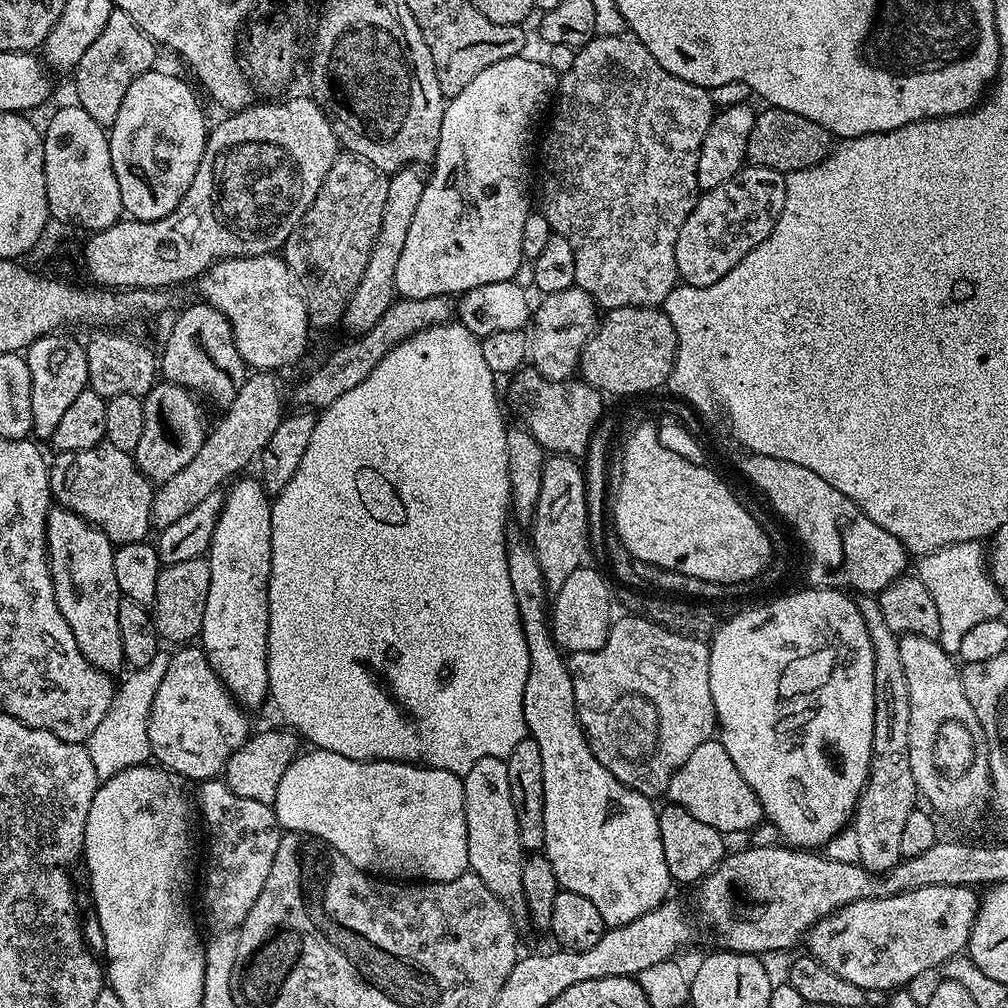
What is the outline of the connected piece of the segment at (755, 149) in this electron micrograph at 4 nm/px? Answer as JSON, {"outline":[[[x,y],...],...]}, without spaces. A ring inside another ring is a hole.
{"outline":[[[768,106],[763,110],[757,111],[754,130],[750,130],[749,165],[787,174],[821,164],[832,151],[834,137],[822,126],[818,126],[818,122],[810,122],[810,118],[802,118],[802,114],[794,114],[781,108]]]}

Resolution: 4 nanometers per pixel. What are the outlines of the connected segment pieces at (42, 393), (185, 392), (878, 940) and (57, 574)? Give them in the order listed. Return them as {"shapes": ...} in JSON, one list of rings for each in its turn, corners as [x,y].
{"shapes":[[[[49,334],[38,338],[26,349],[26,359],[30,366],[30,414],[32,415],[31,435],[37,441],[51,441],[64,411],[88,387],[86,354],[84,344],[72,336]]],[[[157,382],[147,396],[143,397],[143,401],[146,423],[134,455],[144,477],[152,481],[153,485],[159,486],[174,478],[178,470],[190,466],[190,458],[198,454],[204,441],[206,424],[204,428],[204,416],[200,413],[201,401],[189,389],[177,384]]],[[[922,886],[909,892],[900,892],[896,896],[871,896],[869,900],[855,900],[853,904],[823,916],[808,931],[807,951],[815,960],[834,970],[838,978],[854,982],[854,986],[864,989],[865,993],[888,994],[908,986],[911,980],[918,979],[931,968],[939,969],[951,956],[960,956],[967,949],[979,909],[977,889],[962,886]]],[[[69,508],[48,509],[46,522],[48,567],[52,569],[54,598],[62,618],[72,627],[78,650],[98,670],[116,674],[125,667],[122,634],[118,634],[118,578],[114,578],[114,545],[100,528],[74,514]]]]}

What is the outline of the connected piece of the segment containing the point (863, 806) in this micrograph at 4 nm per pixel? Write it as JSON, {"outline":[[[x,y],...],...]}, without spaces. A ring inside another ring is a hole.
{"outline":[[[860,594],[855,597],[858,610],[862,614],[862,620],[866,622],[866,630],[870,634],[870,642],[874,646],[874,742],[872,743],[872,761],[868,767],[868,781],[860,792],[860,797],[856,803],[855,813],[850,821],[850,826],[854,830],[854,835],[858,841],[858,858],[860,863],[867,872],[883,874],[891,870],[895,864],[899,864],[902,859],[902,830],[910,814],[918,807],[918,793],[914,774],[910,771],[910,685],[906,683],[906,669],[902,667],[902,650],[900,649],[900,636],[890,626],[886,626],[886,618],[882,618],[879,599],[872,594]]]}

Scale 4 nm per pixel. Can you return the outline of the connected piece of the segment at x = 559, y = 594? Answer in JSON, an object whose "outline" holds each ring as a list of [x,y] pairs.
{"outline":[[[581,566],[562,582],[562,590],[558,590],[550,600],[550,623],[552,626],[552,636],[556,640],[556,647],[565,653],[589,652],[598,650],[606,642],[608,632],[612,629],[614,613],[612,613],[612,592],[608,589],[608,584],[604,581],[604,576],[596,568]]]}

